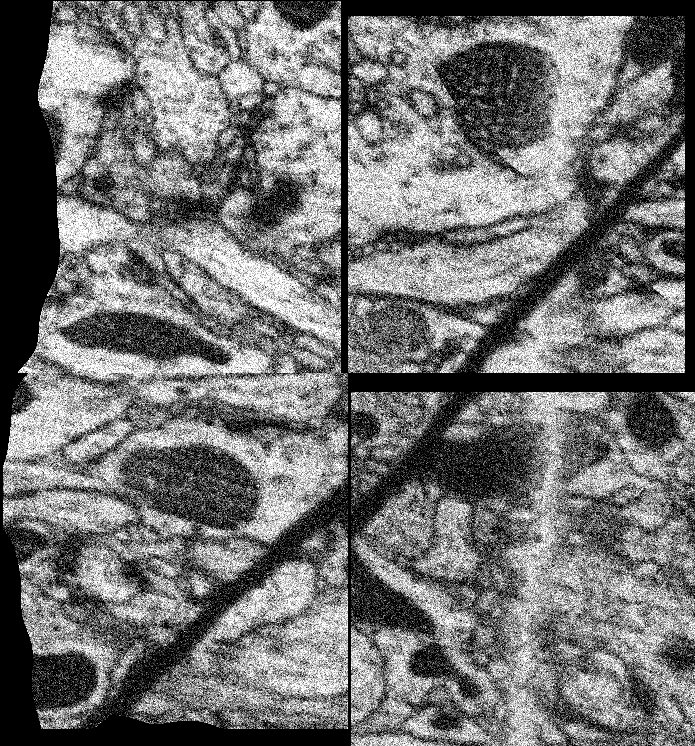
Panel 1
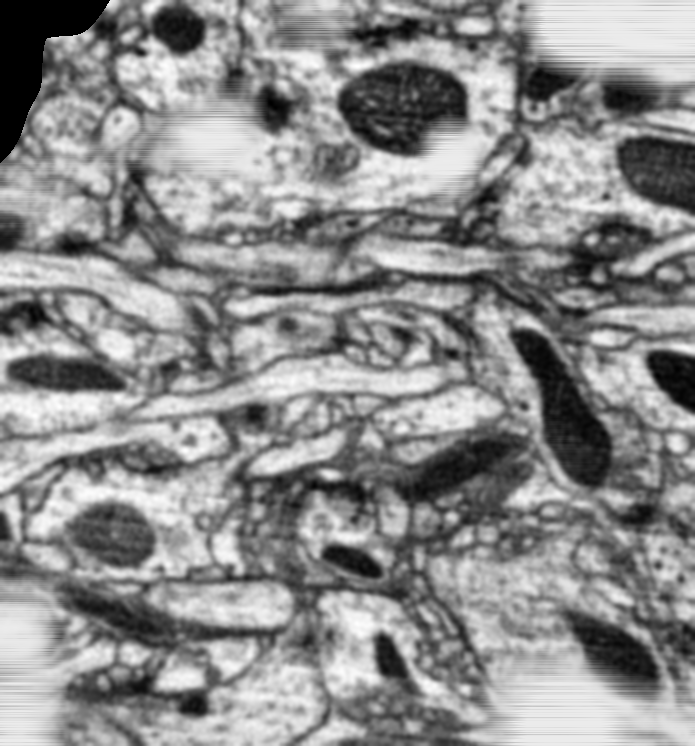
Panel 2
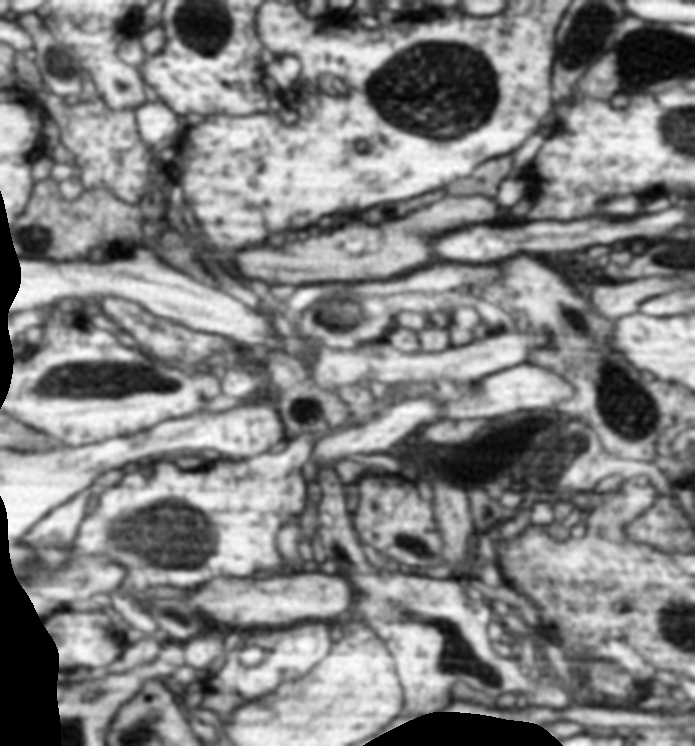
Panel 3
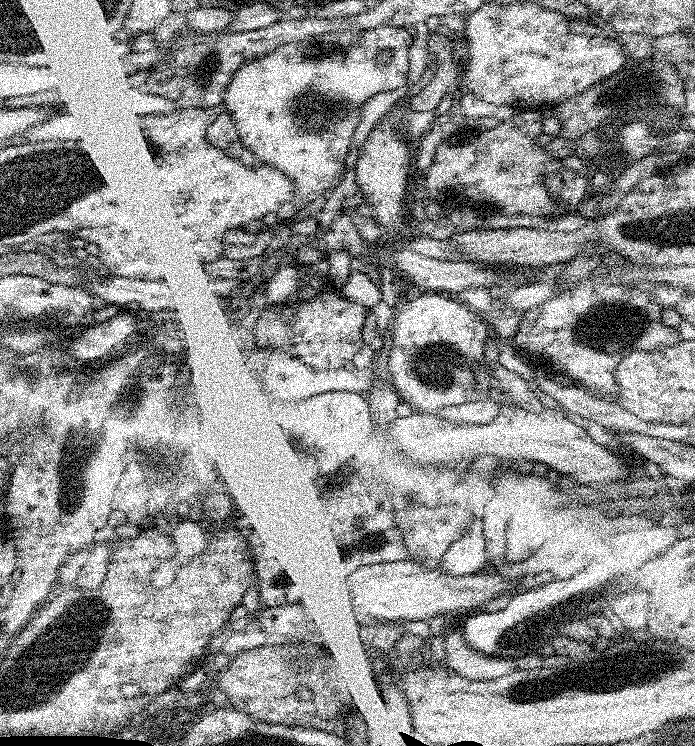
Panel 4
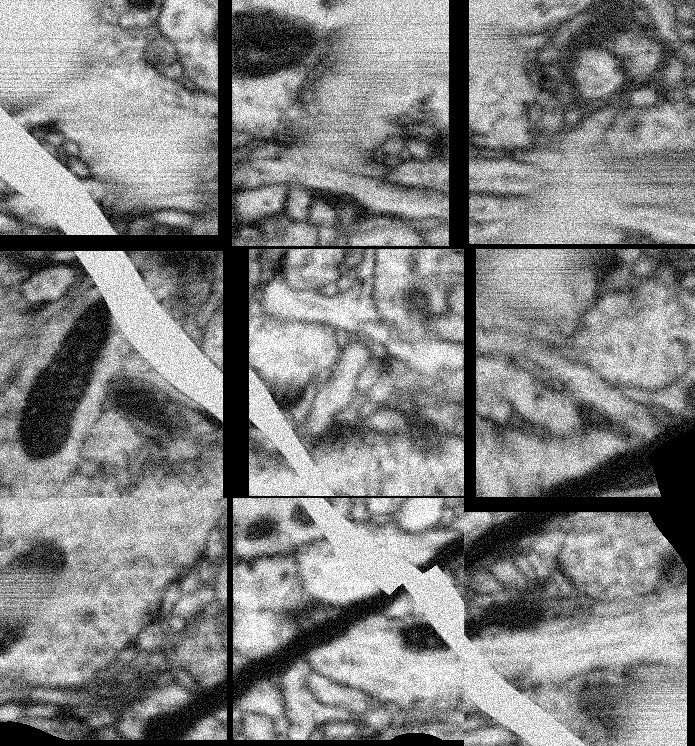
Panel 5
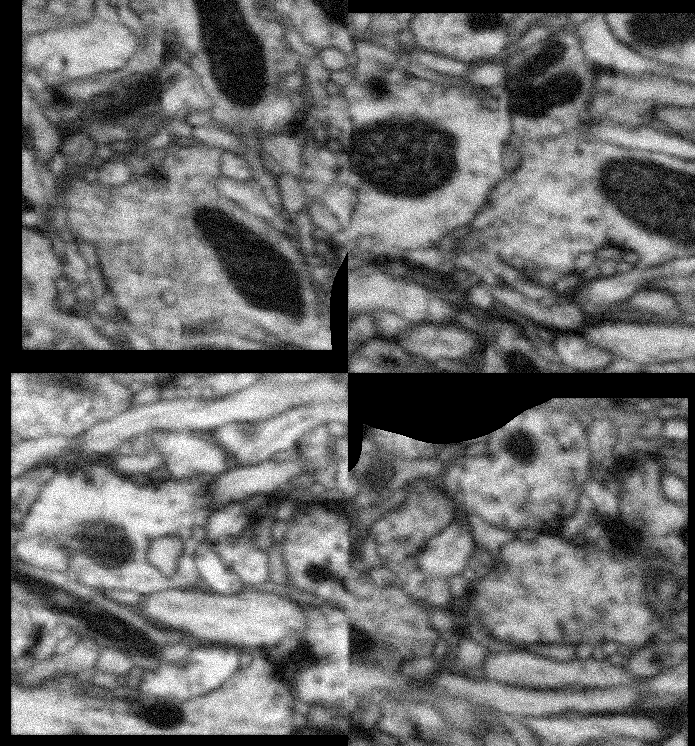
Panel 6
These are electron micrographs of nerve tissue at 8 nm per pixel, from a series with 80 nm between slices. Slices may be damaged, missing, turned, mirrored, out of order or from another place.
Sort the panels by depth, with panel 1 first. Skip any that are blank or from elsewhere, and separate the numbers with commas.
1, 3, 2, 6, 5, 4

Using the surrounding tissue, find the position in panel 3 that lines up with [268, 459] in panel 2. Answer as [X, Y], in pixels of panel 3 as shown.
[322, 452]

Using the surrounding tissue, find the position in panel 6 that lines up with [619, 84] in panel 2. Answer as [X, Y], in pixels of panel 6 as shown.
[617, 105]

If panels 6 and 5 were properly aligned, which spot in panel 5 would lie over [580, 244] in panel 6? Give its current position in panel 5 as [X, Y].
[79, 130]

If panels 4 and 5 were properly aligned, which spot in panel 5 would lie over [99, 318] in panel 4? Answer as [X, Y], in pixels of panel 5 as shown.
[51, 260]

